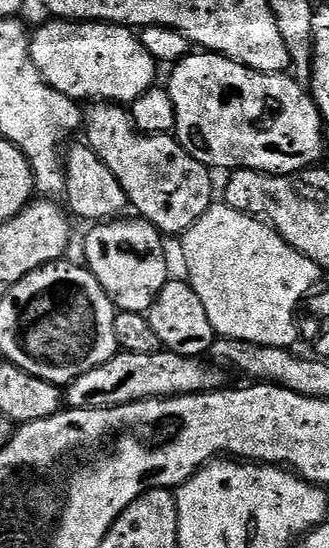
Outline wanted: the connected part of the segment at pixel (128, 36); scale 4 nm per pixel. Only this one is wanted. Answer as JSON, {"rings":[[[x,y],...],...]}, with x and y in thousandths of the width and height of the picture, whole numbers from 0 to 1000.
{"rings":[[[304,38],[149,40],[161,42],[97,58],[88,95],[106,126],[155,162],[237,184],[398,192],[480,150],[477,109],[435,89],[426,69],[395,51]]]}

